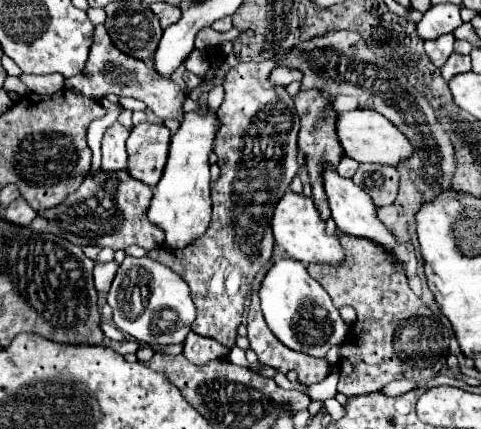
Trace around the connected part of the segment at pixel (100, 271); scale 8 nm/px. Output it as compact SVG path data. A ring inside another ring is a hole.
M107 262L107 264L95 264L95 290L97 292L109 292L111 288L111 282L115 278L115 272L117 272L117 262Z

